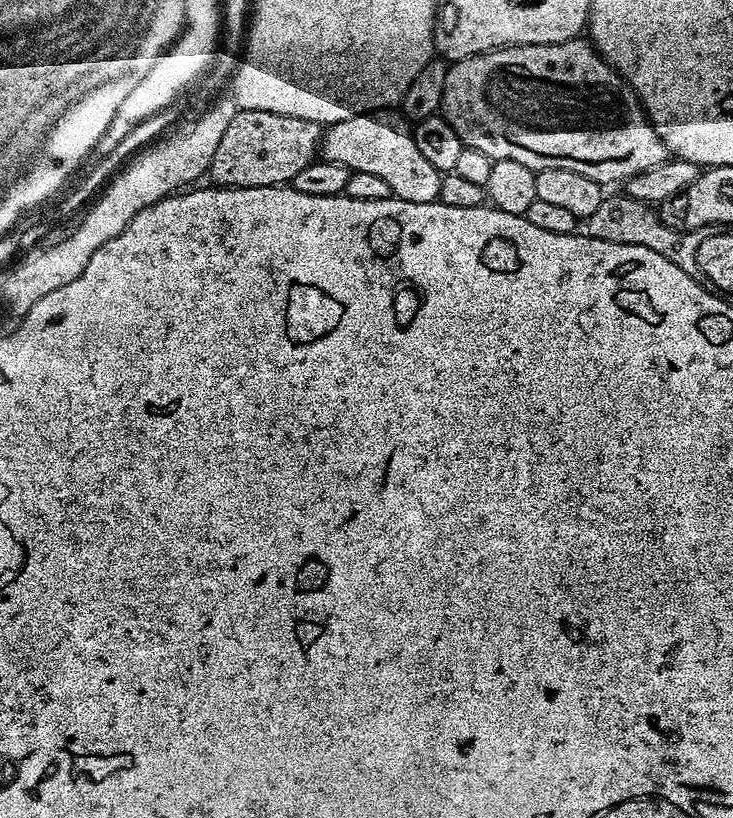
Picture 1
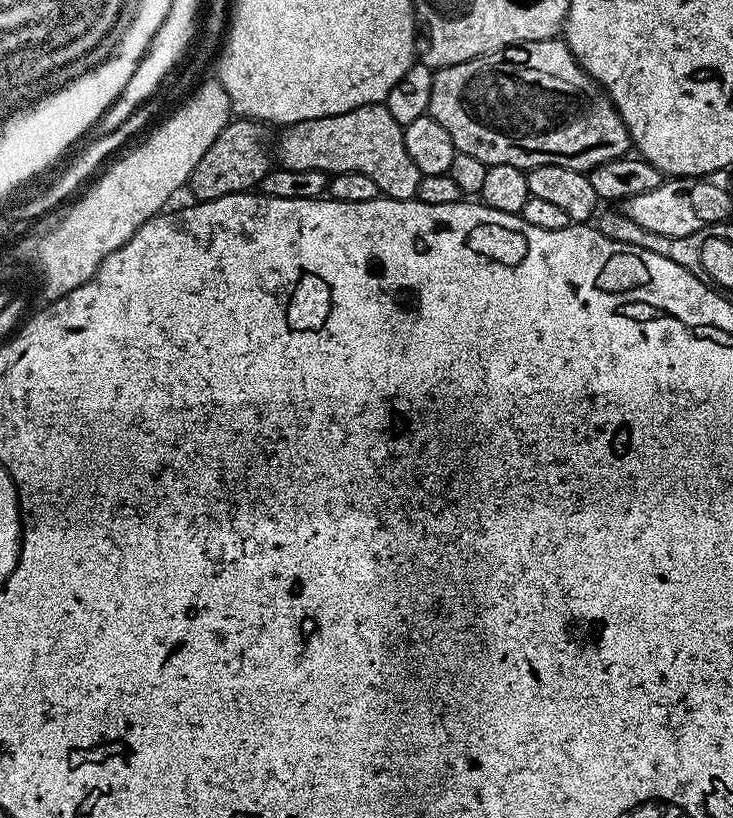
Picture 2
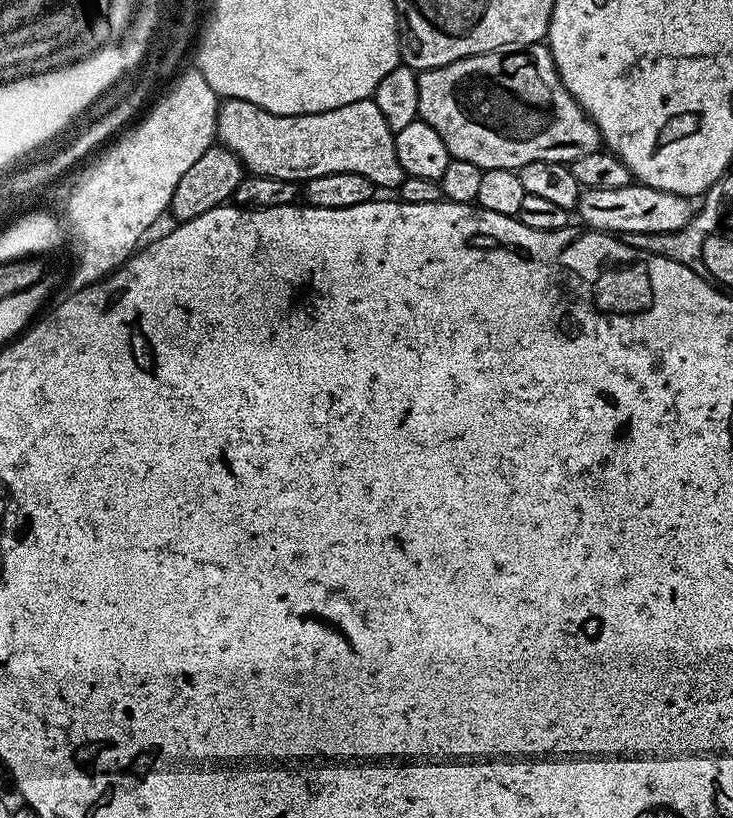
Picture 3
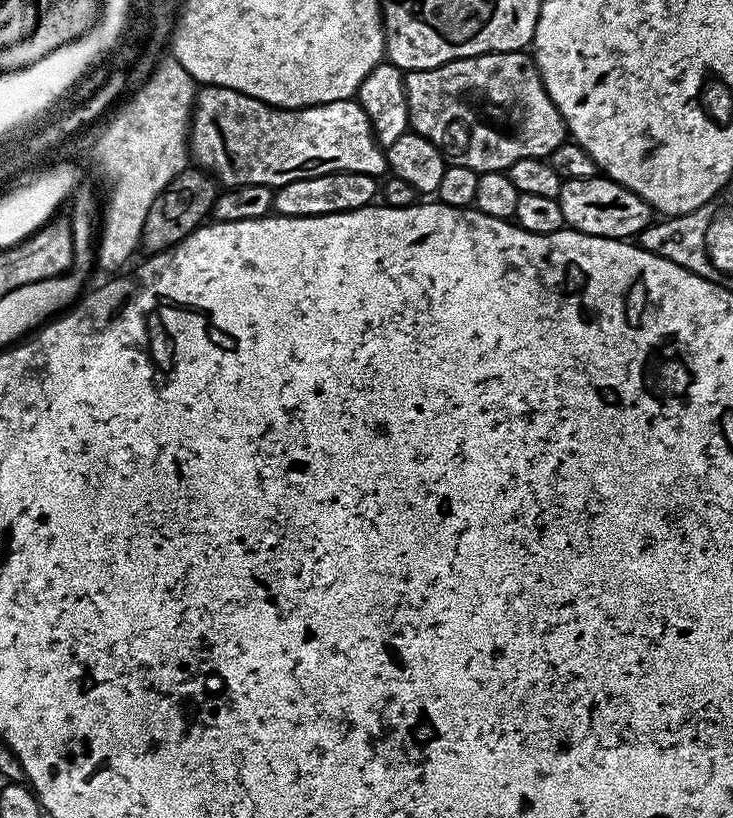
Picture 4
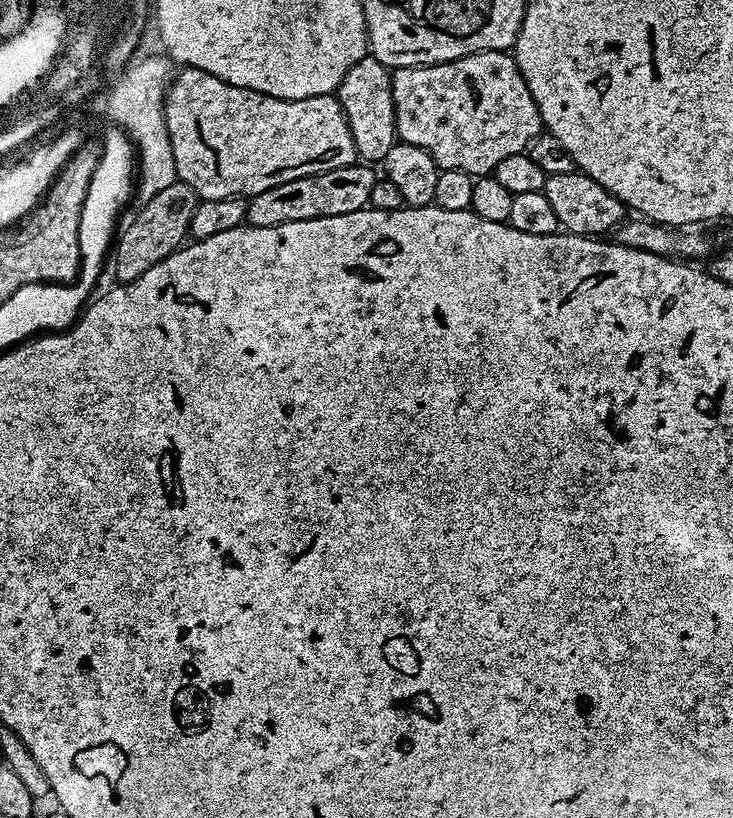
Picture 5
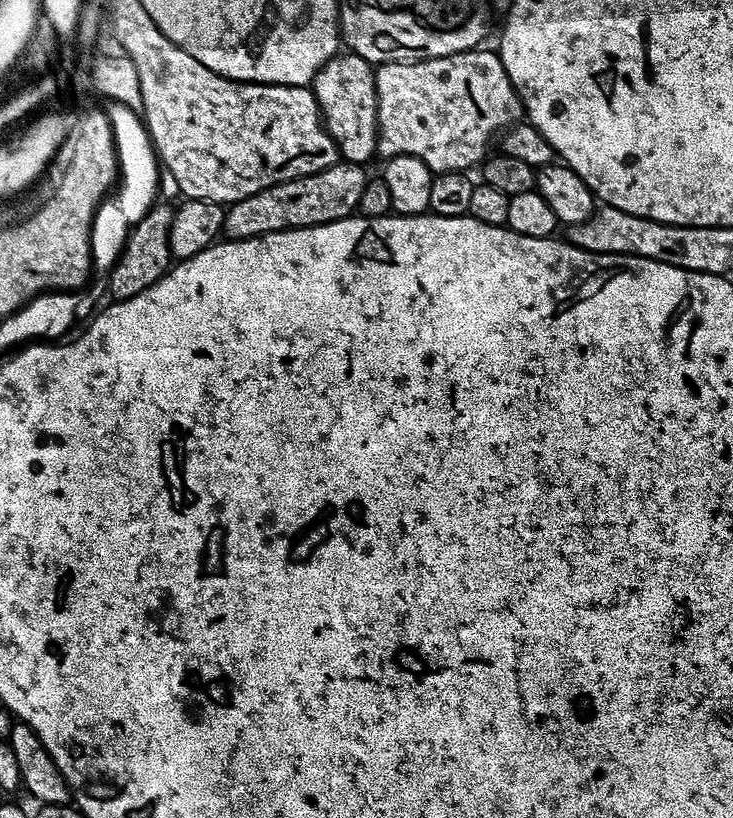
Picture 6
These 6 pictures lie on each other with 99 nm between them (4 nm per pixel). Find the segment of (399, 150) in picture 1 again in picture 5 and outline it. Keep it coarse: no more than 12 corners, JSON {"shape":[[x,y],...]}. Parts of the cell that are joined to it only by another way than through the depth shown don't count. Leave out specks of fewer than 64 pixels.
{"shape":[[181,67],[177,181],[251,198],[358,160],[335,95],[283,100]]}

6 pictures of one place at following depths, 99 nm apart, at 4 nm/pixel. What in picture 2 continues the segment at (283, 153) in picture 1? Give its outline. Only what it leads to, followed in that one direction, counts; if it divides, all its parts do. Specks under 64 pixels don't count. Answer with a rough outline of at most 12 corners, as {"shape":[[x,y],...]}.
{"shape":[[233,118],[194,166],[197,201],[263,185],[263,123]]}

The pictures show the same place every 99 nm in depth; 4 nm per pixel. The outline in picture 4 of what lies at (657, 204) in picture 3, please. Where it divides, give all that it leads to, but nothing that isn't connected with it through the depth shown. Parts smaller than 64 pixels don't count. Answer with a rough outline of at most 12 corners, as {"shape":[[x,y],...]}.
{"shape":[[603,174],[563,181],[556,201],[575,232],[639,237],[652,207]]}

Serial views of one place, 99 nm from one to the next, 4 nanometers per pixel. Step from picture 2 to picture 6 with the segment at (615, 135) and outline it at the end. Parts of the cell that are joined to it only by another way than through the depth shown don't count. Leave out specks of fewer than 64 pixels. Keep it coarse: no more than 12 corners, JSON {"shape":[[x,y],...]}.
{"shape":[[495,51],[381,64],[375,155],[469,170],[521,119]]}

